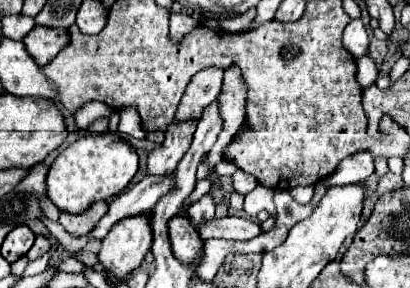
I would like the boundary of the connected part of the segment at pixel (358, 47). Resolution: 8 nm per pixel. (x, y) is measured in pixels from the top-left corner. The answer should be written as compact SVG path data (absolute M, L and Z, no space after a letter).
M361 19L349 21L343 31L343 47L353 57L363 57L367 53L367 45L369 45L369 37L367 37L367 31L365 31Z

